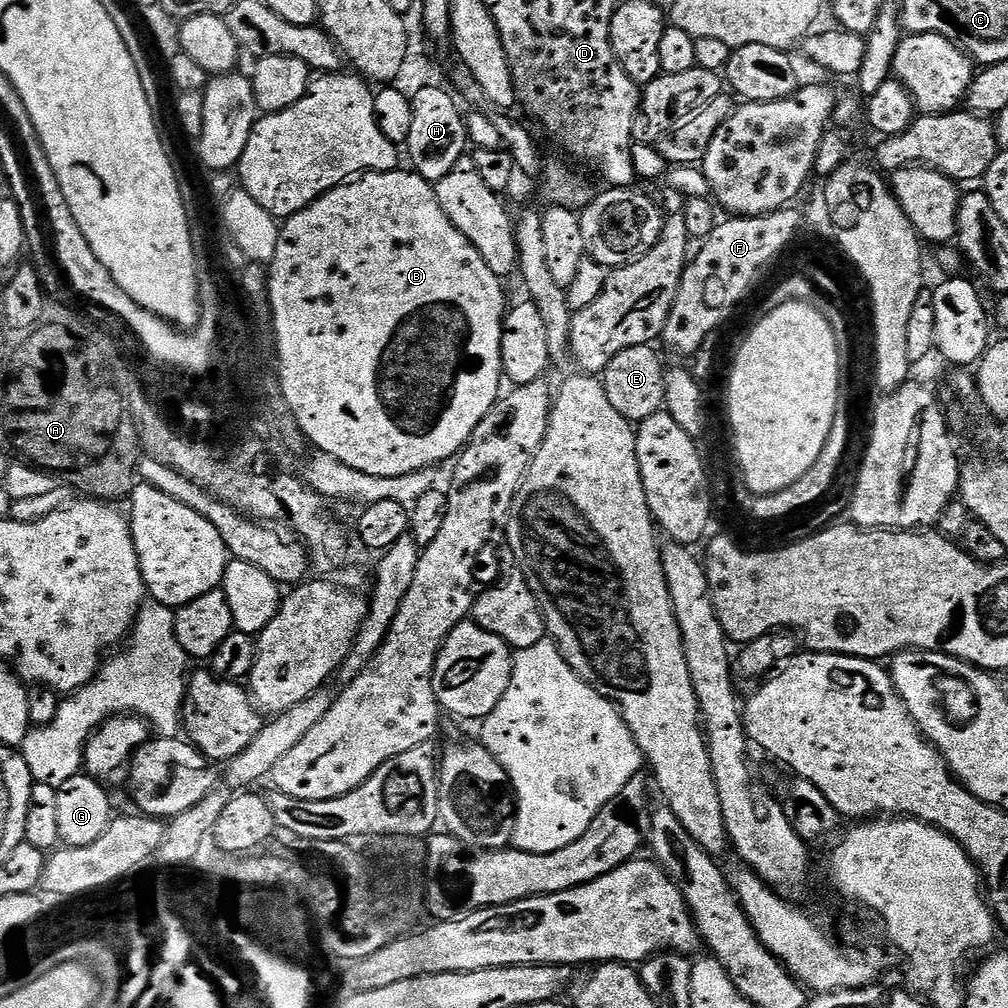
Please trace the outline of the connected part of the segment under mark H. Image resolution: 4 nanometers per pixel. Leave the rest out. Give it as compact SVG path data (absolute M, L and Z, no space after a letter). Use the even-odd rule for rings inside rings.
M438 86L419 90L418 94L412 96L414 119L406 141L406 156L407 159L408 156L412 159L411 167L414 171L429 182L446 178L446 174L450 174L454 166L465 159L470 148L466 116L463 111L460 113L460 108L456 105L457 97L453 96Z

